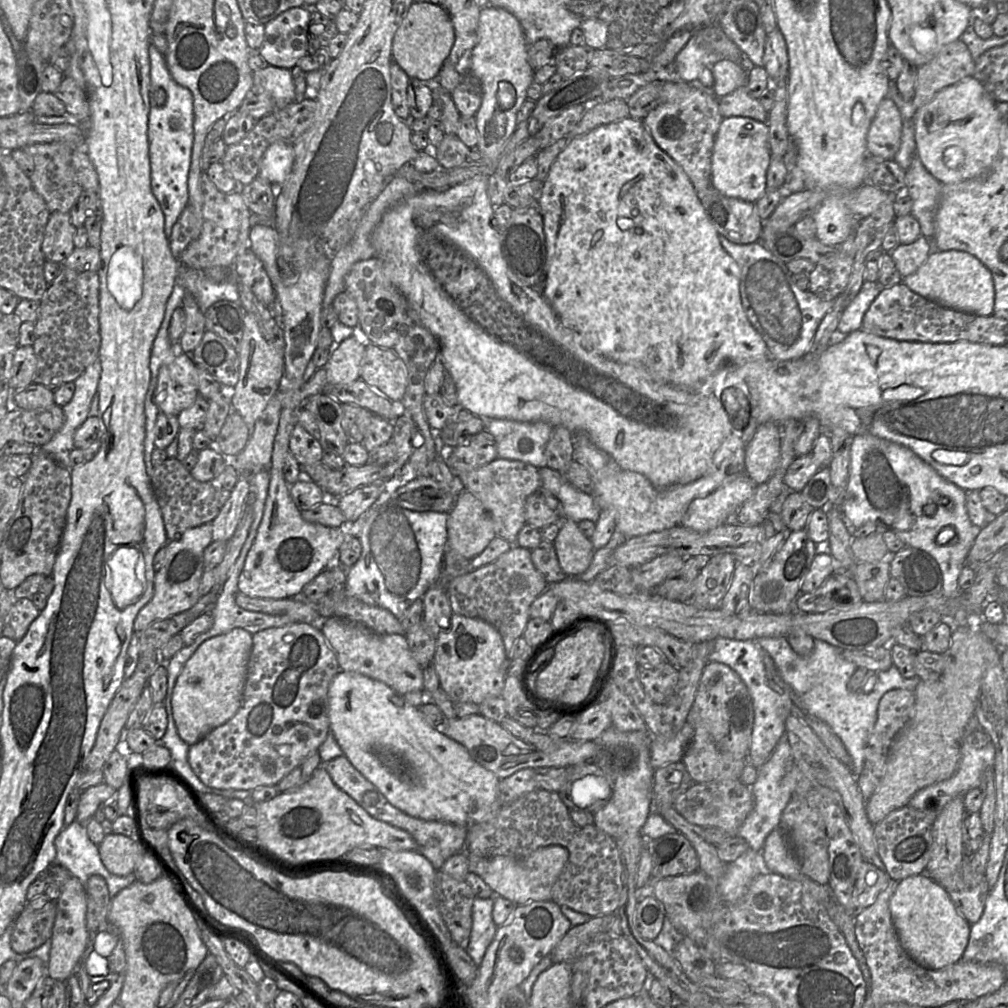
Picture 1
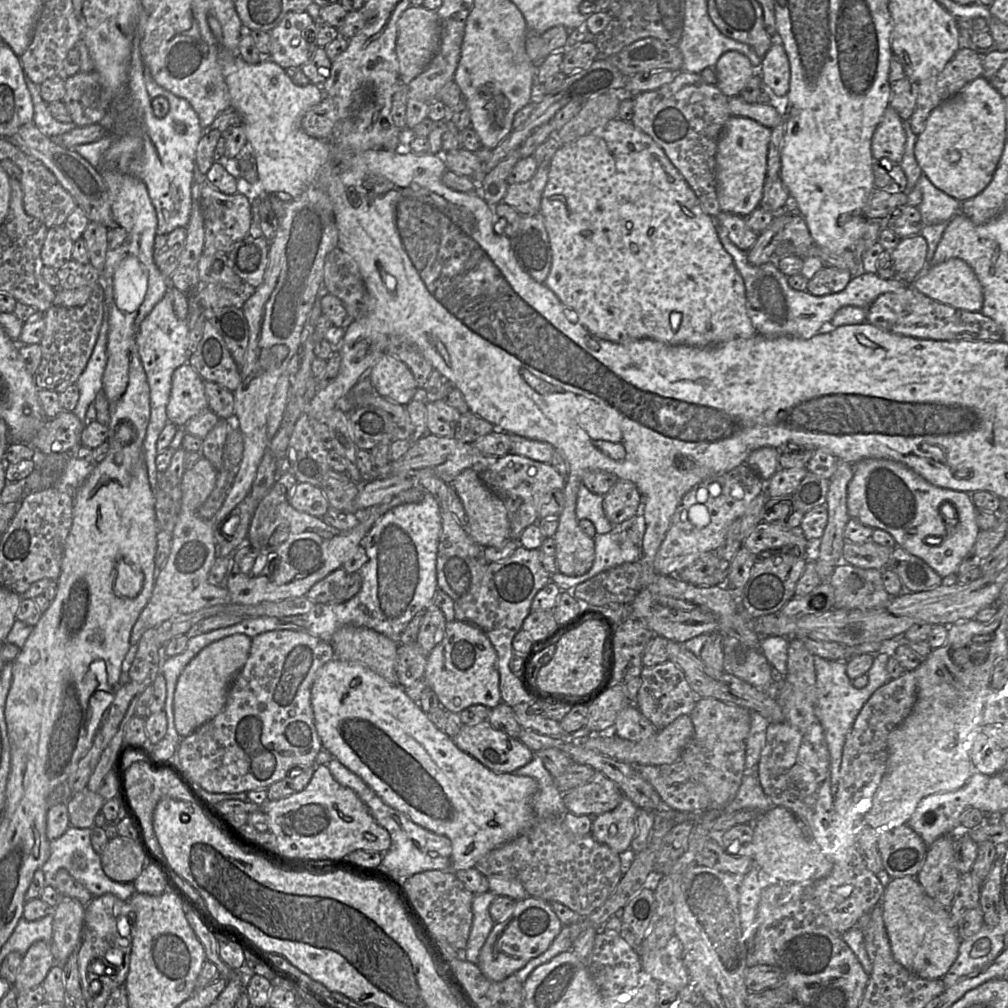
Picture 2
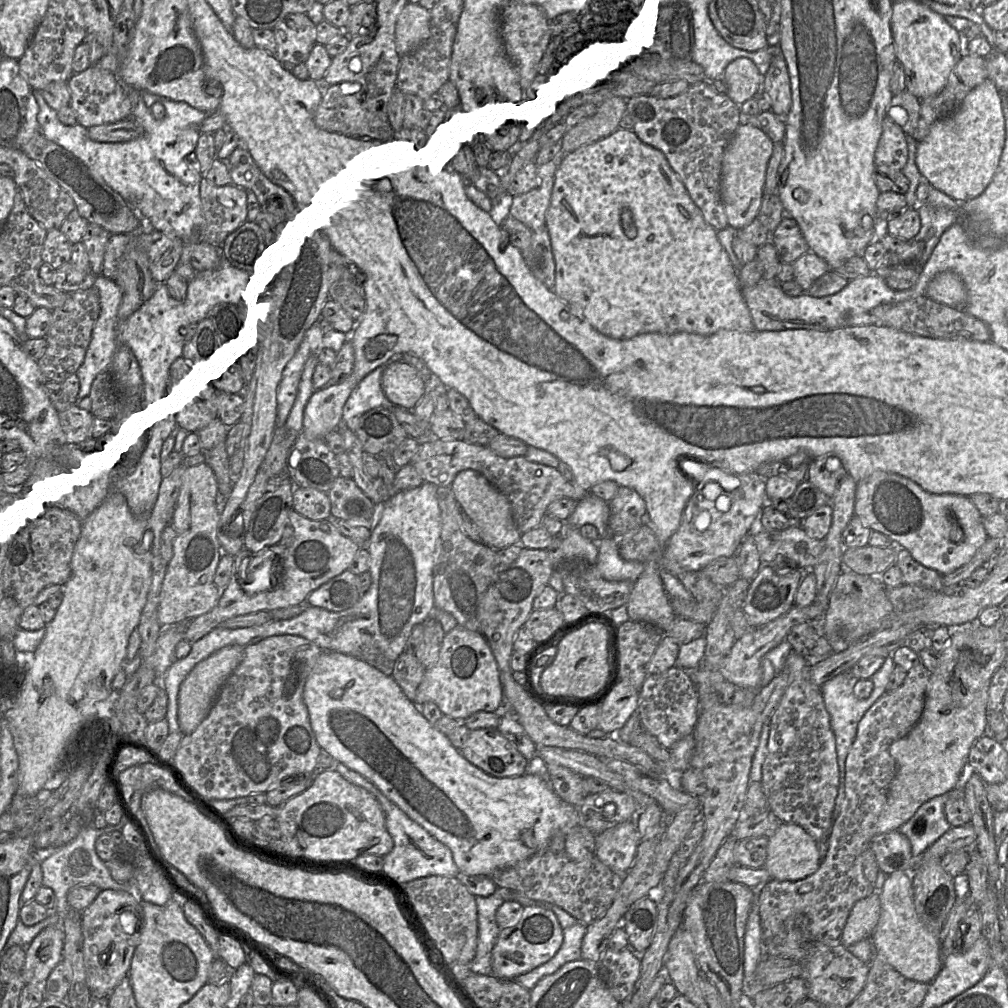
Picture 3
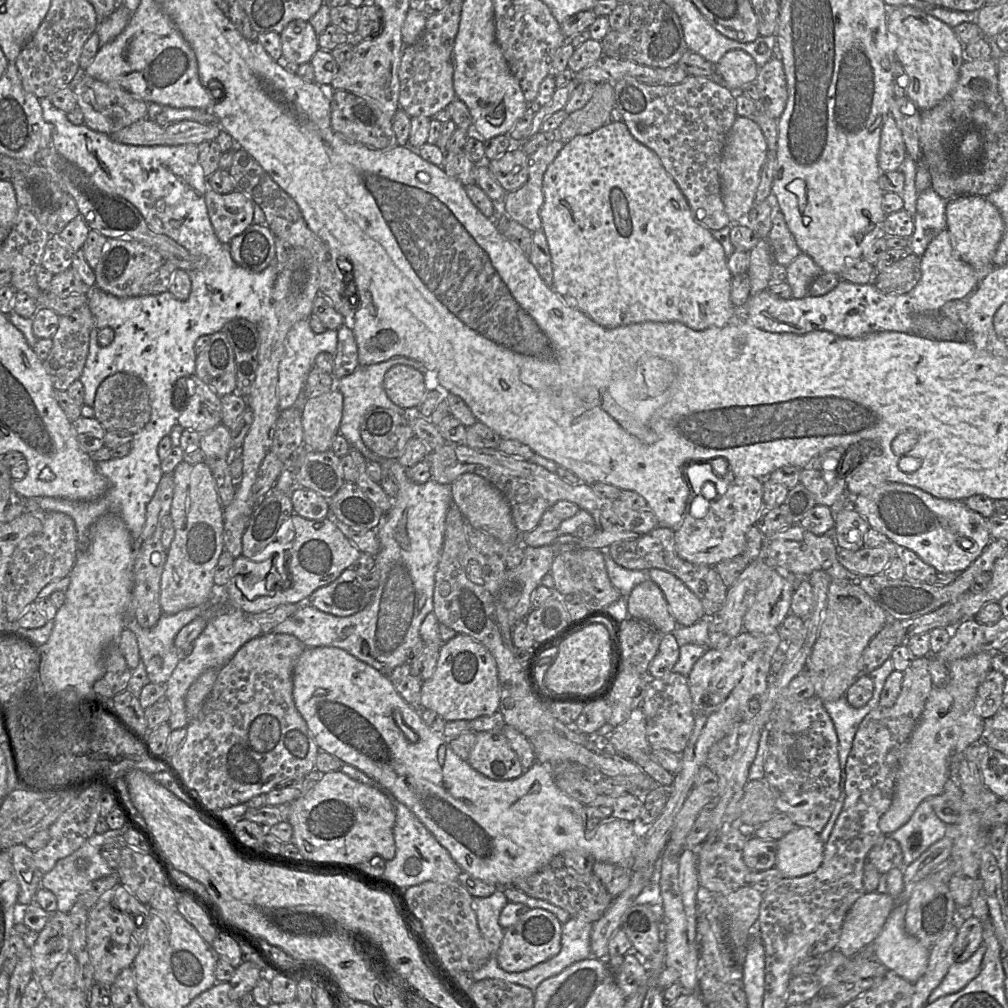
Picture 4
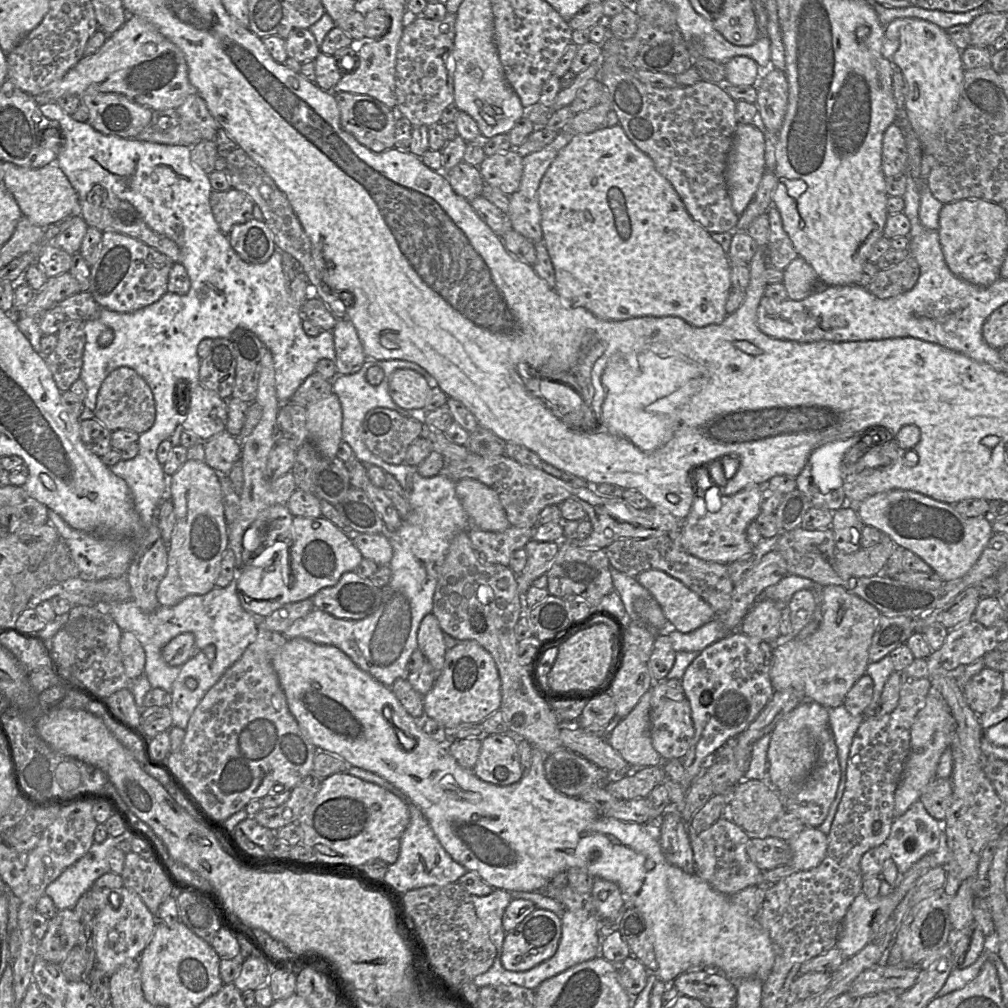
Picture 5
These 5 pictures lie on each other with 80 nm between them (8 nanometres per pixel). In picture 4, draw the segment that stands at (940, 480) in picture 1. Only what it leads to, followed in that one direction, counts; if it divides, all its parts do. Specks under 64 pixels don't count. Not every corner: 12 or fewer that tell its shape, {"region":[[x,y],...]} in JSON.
{"region":[[888,482],[852,497],[870,528],[940,573],[992,540],[964,501]]}

